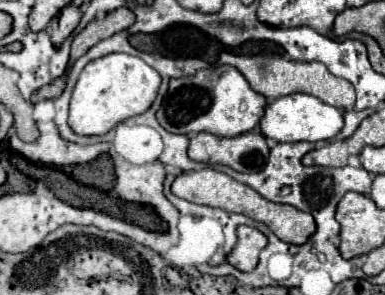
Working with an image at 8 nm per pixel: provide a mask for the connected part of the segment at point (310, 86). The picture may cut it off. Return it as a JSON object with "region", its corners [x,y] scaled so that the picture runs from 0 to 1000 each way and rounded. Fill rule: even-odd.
{"region":[[[574,176],[564,217],[600,217],[610,224],[652,285],[652,298],[673,319],[683,319],[699,346],[719,339],[730,325],[761,319],[761,312],[792,312],[808,319],[844,353],[881,366],[881,373],[912,373],[922,359],[922,298],[912,278],[865,258],[839,217],[829,210],[766,210],[751,203],[740,186],[722,183],[670,183],[657,190],[626,190],[605,176]]]}

